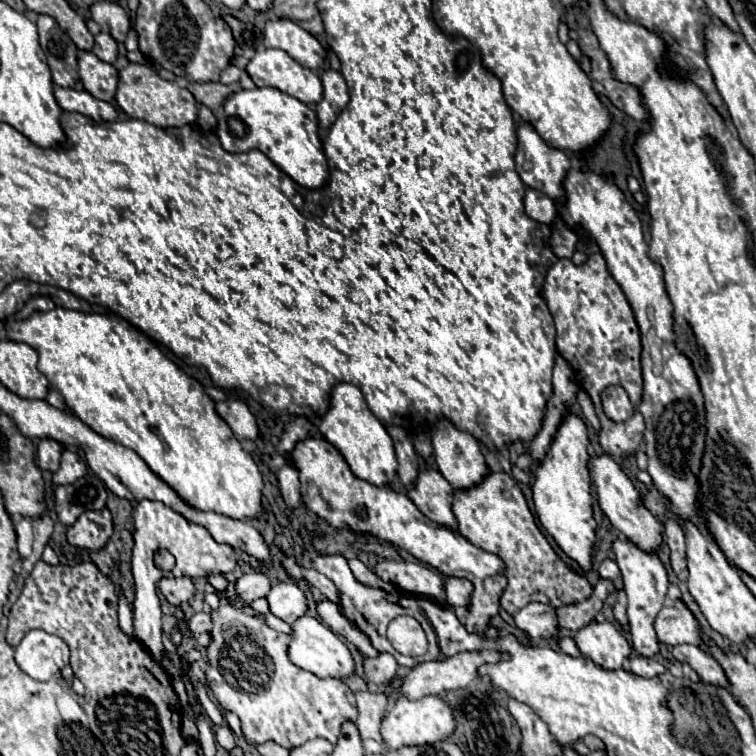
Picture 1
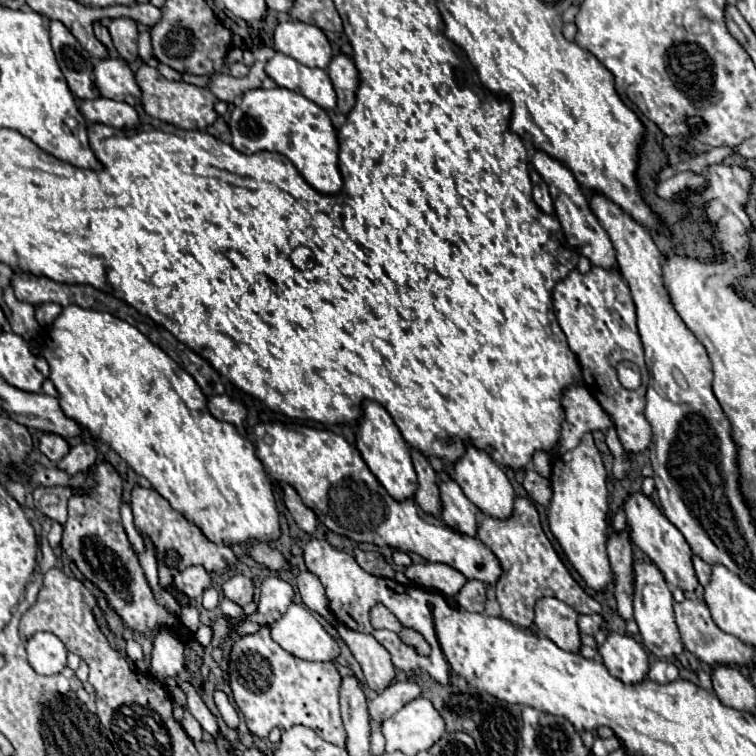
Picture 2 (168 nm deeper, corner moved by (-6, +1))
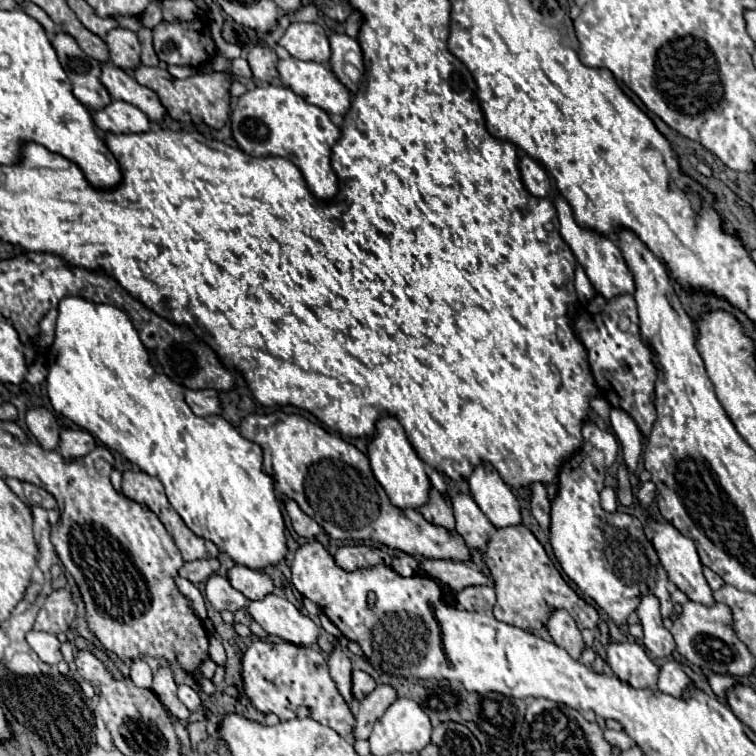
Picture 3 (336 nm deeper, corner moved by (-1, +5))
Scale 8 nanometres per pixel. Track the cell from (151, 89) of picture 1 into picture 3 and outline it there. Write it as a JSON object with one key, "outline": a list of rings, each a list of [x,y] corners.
{"outline":[[[139,67],[135,71],[135,79],[139,85],[145,85],[153,89],[161,103],[167,107],[169,115],[177,121],[191,121],[195,125],[205,123],[207,127],[221,129],[227,119],[229,119],[229,87],[233,83],[233,73],[231,71],[221,71],[221,73],[209,73],[209,75],[191,75],[187,79],[173,79],[167,71],[157,69],[157,67]]]}

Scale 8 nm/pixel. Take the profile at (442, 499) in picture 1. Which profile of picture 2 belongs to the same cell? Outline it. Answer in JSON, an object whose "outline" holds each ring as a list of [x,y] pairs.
{"outline":[[[448,479],[440,483],[440,501],[442,501],[440,519],[448,527],[474,537],[476,527],[478,527],[480,509],[472,501],[468,501],[468,497],[462,493],[456,481]]]}

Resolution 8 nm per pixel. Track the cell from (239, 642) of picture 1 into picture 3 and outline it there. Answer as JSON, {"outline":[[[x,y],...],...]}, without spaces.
{"outline":[[[257,639],[243,655],[243,679],[247,697],[261,713],[275,713],[283,721],[293,717],[311,717],[321,725],[335,729],[341,737],[349,735],[355,725],[355,717],[347,701],[341,697],[329,675],[325,657],[315,649],[287,641],[271,643]]]}

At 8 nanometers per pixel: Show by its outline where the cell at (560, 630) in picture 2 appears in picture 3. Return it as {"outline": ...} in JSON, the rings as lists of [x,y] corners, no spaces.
{"outline":[[[563,609],[553,611],[551,619],[547,623],[547,629],[559,647],[563,647],[573,659],[577,659],[577,661],[581,659],[585,643],[581,639],[581,631],[577,629],[573,617],[567,611],[563,611]]]}

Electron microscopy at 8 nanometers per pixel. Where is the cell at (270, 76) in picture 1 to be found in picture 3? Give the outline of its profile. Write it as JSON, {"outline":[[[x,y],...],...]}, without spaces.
{"outline":[[[287,57],[277,63],[277,71],[281,81],[307,103],[337,115],[349,111],[351,93],[341,85],[341,81],[337,81],[337,77],[333,77],[329,65]]]}

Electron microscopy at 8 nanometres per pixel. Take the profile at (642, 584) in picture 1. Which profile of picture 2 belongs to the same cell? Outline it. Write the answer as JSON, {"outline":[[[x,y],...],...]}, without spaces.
{"outline":[[[634,559],[634,575],[636,575],[636,593],[634,593],[634,619],[638,623],[640,629],[640,637],[642,637],[642,645],[656,655],[658,659],[666,659],[672,655],[680,655],[682,653],[682,641],[680,641],[680,633],[674,621],[674,613],[672,613],[672,593],[666,585],[666,579],[662,575],[662,571],[646,559]]]}

